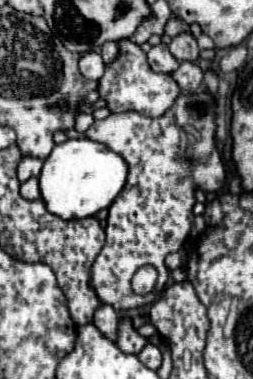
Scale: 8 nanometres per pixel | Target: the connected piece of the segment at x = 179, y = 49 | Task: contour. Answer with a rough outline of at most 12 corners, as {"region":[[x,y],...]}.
{"region":[[190,32],[172,38],[170,52],[178,62],[196,62],[200,48]]}

